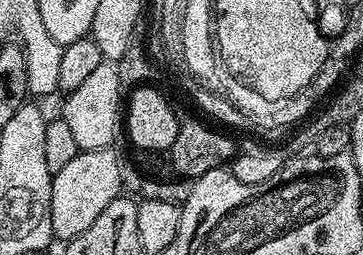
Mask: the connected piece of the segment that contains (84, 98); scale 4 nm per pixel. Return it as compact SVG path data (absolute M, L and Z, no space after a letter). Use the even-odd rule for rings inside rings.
M104 60L81 84L81 88L62 99L61 117L69 124L80 151L105 150L114 147L115 137L120 137L125 126L125 87L119 79L116 63Z

